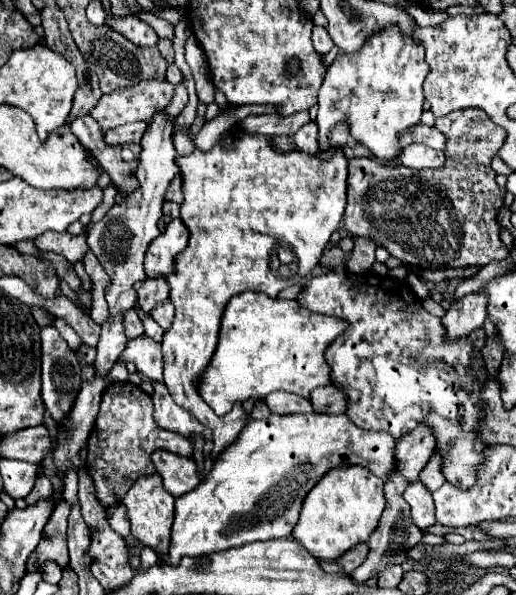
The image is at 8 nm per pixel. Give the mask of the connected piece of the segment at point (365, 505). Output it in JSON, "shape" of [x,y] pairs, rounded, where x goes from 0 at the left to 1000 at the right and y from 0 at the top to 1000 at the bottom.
{"shape":[[[661,780],[657,787],[638,790],[614,810],[614,817],[599,824],[599,830],[587,840],[579,877],[568,887],[568,901],[595,921],[603,934],[645,945],[657,931],[669,931],[680,918],[711,911],[711,904],[734,881],[742,857],[746,857],[742,807],[703,783]]]}

